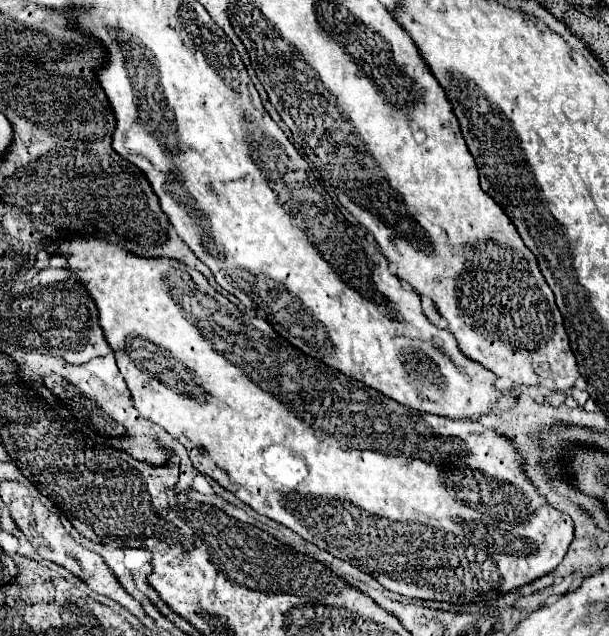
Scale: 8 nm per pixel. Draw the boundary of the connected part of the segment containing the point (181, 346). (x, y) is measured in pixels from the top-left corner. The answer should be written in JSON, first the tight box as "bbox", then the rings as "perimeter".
{"bbox":[52,235,574,603],"perimeter":[[[74,235],[74,237],[58,239],[52,245],[52,251],[66,259],[66,269],[76,275],[78,283],[84,285],[84,289],[94,299],[96,309],[100,313],[100,327],[104,331],[104,337],[106,337],[110,349],[116,355],[118,369],[120,369],[120,373],[122,373],[122,377],[130,389],[132,405],[138,409],[138,413],[142,417],[158,423],[174,439],[178,439],[188,449],[192,465],[202,475],[208,475],[214,481],[218,481],[224,489],[232,491],[240,501],[250,505],[260,515],[266,515],[266,517],[286,525],[288,529],[292,529],[294,533],[304,537],[306,541],[326,549],[328,553],[336,555],[338,559],[350,561],[358,569],[372,573],[372,577],[376,577],[388,591],[394,591],[394,593],[410,597],[410,599],[422,599],[428,603],[432,603],[432,601],[434,603],[486,601],[486,599],[492,599],[500,593],[506,593],[510,589],[526,585],[528,581],[534,581],[536,577],[542,577],[544,573],[552,571],[564,559],[564,553],[566,553],[566,549],[572,541],[572,533],[574,533],[574,529],[570,529],[570,515],[564,515],[562,511],[554,509],[536,493],[536,487],[526,479],[526,475],[522,471],[522,457],[516,453],[516,449],[512,447],[512,443],[506,437],[498,435],[492,429],[480,429],[480,423],[476,423],[476,421],[448,419],[448,417],[438,417],[438,415],[428,415],[428,413],[418,413],[418,411],[406,411],[406,407],[396,403],[394,399],[384,397],[382,393],[364,387],[360,381],[346,377],[340,371],[334,371],[334,367],[302,353],[300,349],[296,349],[292,343],[282,339],[270,327],[270,323],[266,319],[250,315],[246,311],[240,311],[228,297],[218,293],[200,271],[184,265],[178,259],[140,257],[140,255],[126,251],[120,243],[114,243],[110,239],[104,239],[104,237],[94,237],[94,235],[82,235],[82,237]]]}

